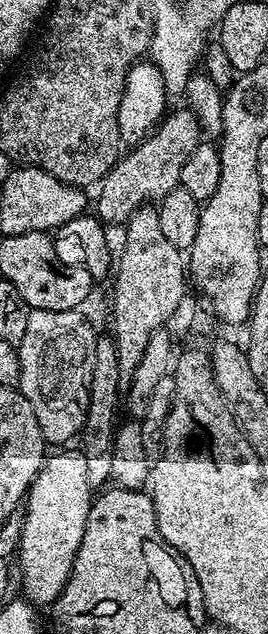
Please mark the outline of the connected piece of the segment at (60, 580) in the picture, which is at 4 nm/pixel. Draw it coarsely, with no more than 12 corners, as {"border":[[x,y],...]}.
{"border":[[82,451],[48,455],[25,497],[21,592],[54,605],[93,489]]}

